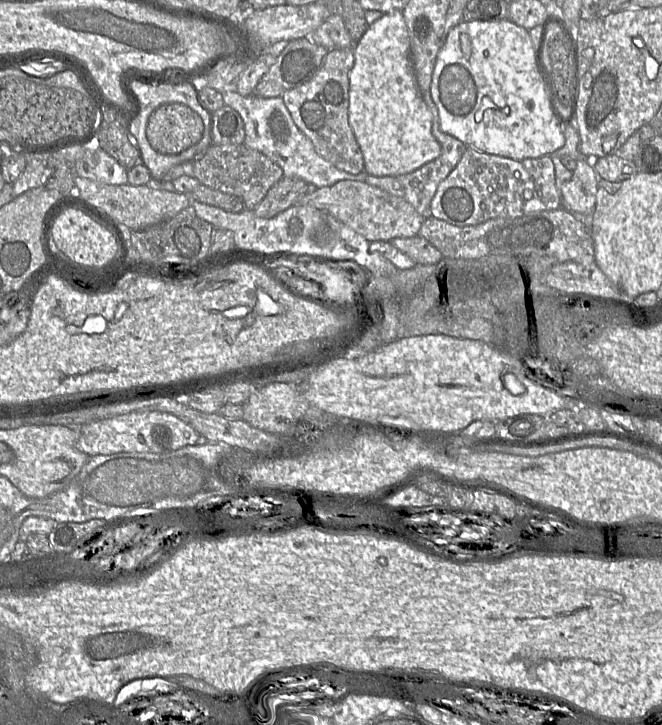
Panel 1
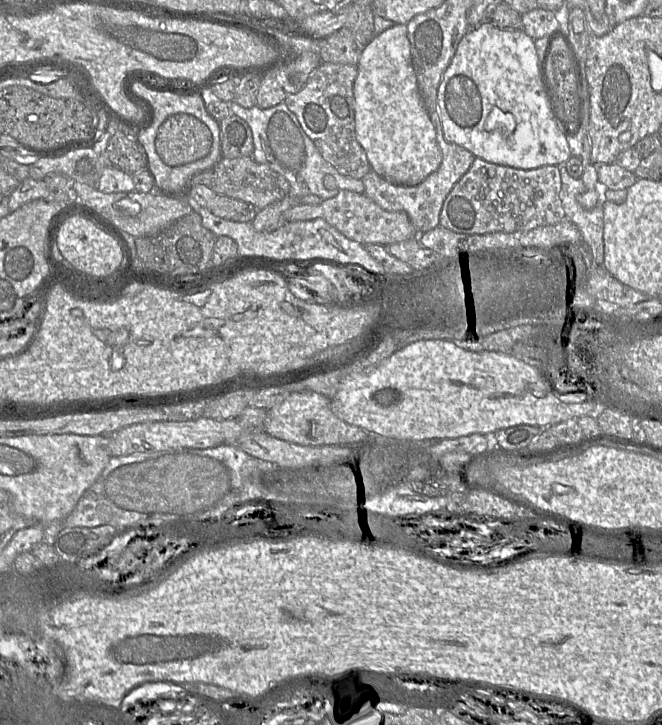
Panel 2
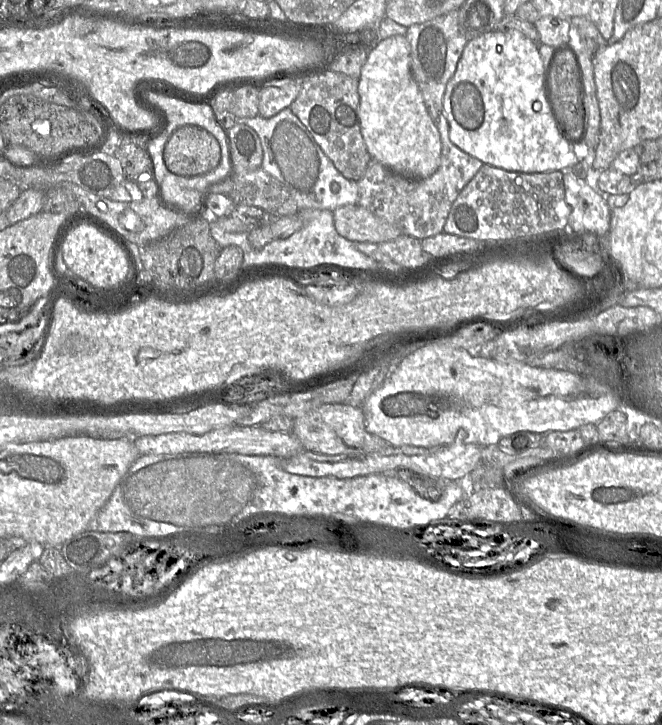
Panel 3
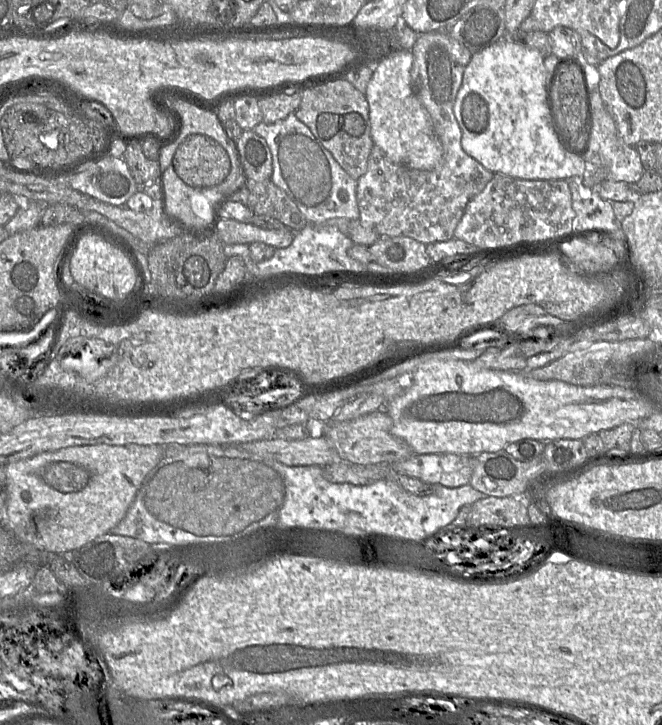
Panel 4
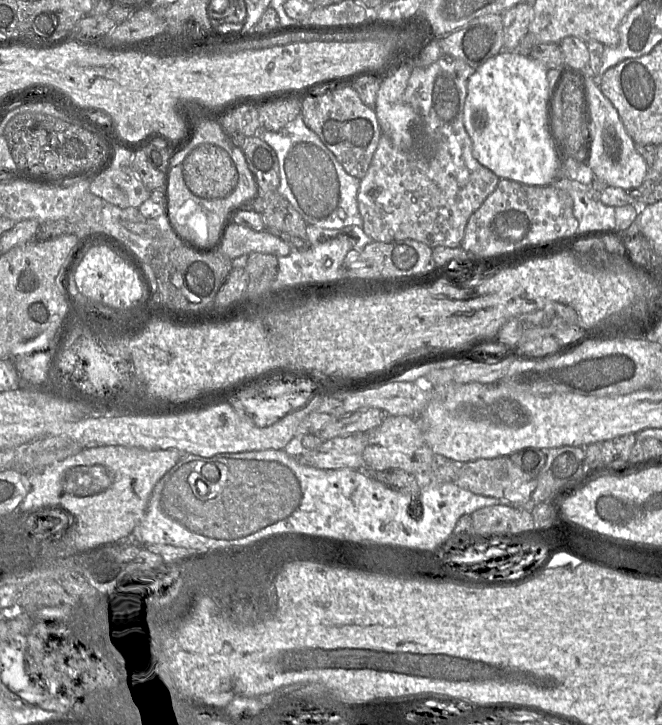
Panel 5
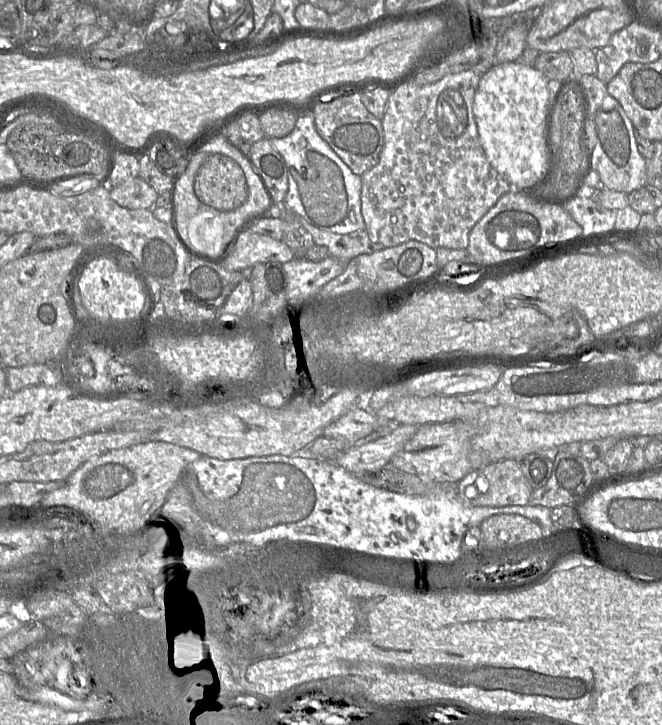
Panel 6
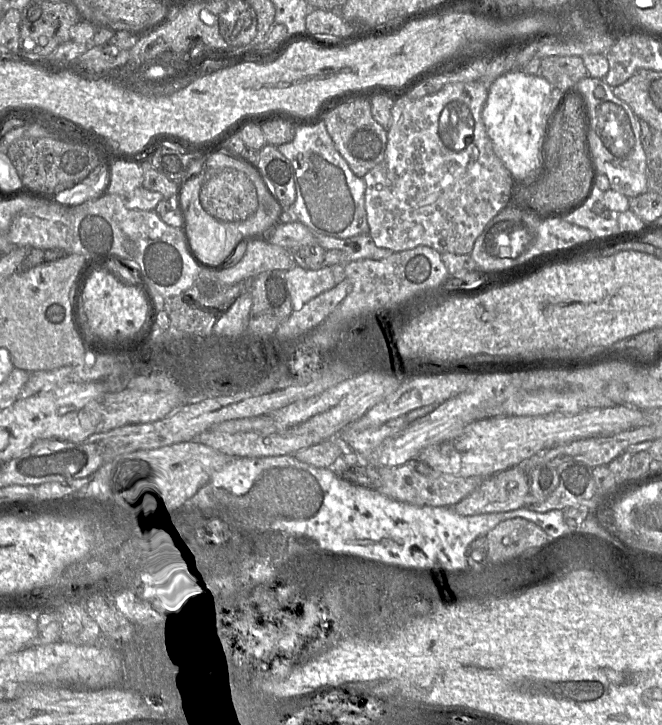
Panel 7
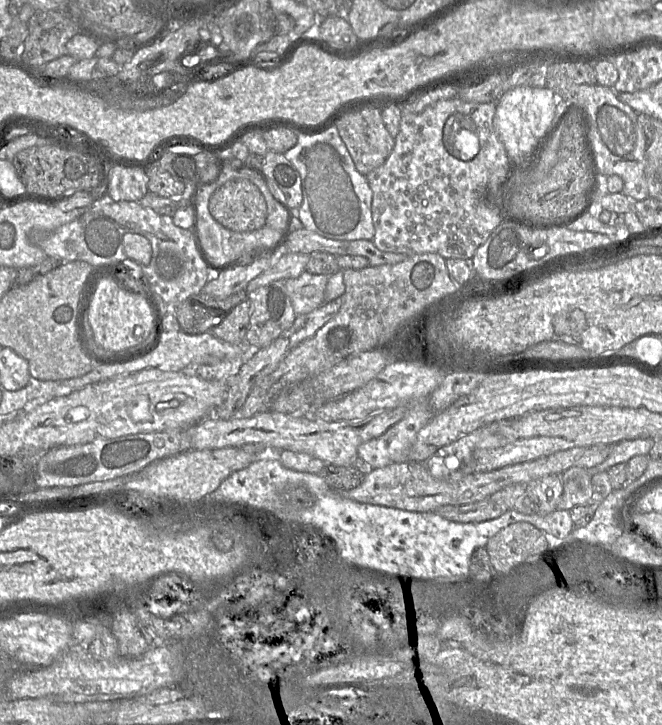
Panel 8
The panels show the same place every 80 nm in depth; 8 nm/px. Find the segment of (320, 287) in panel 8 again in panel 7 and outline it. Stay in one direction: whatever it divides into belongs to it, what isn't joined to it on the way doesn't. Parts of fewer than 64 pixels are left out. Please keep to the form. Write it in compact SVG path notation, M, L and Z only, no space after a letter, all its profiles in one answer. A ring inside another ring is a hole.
M298 265L285 271L293 310L300 310L307 302L335 286L332 266L306 270Z

